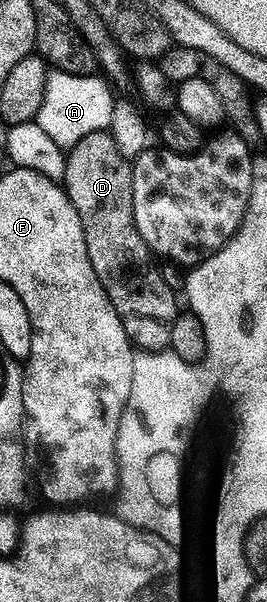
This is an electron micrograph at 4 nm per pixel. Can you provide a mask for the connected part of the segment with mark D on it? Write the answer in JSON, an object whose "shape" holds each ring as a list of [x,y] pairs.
{"shape":[[[109,131],[90,133],[80,139],[66,152],[66,169],[61,183],[66,197],[80,218],[80,226],[86,243],[86,253],[92,264],[92,270],[110,305],[122,319],[122,328],[135,349],[146,354],[158,354],[170,347],[170,335],[173,322],[180,315],[178,304],[174,301],[175,293],[162,283],[157,275],[150,273],[152,253],[147,248],[144,238],[136,230],[134,211],[132,210],[132,174],[131,161],[120,154],[116,142]]]}

